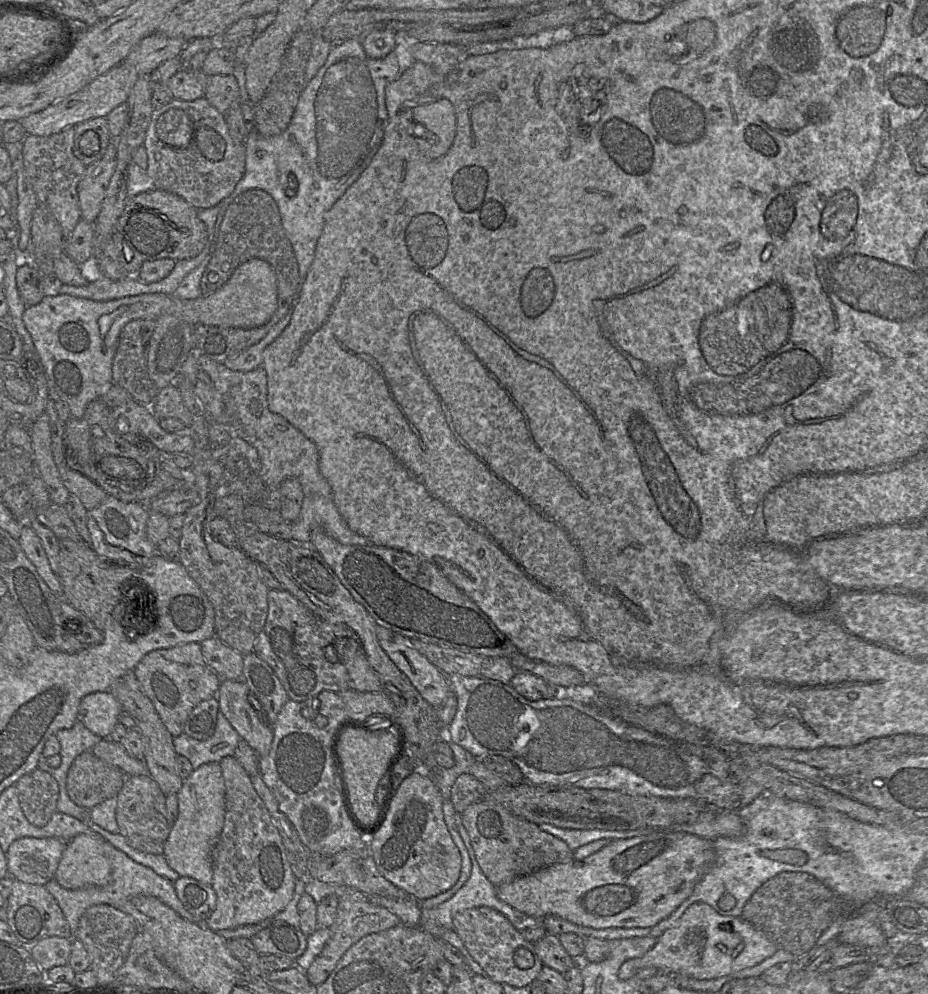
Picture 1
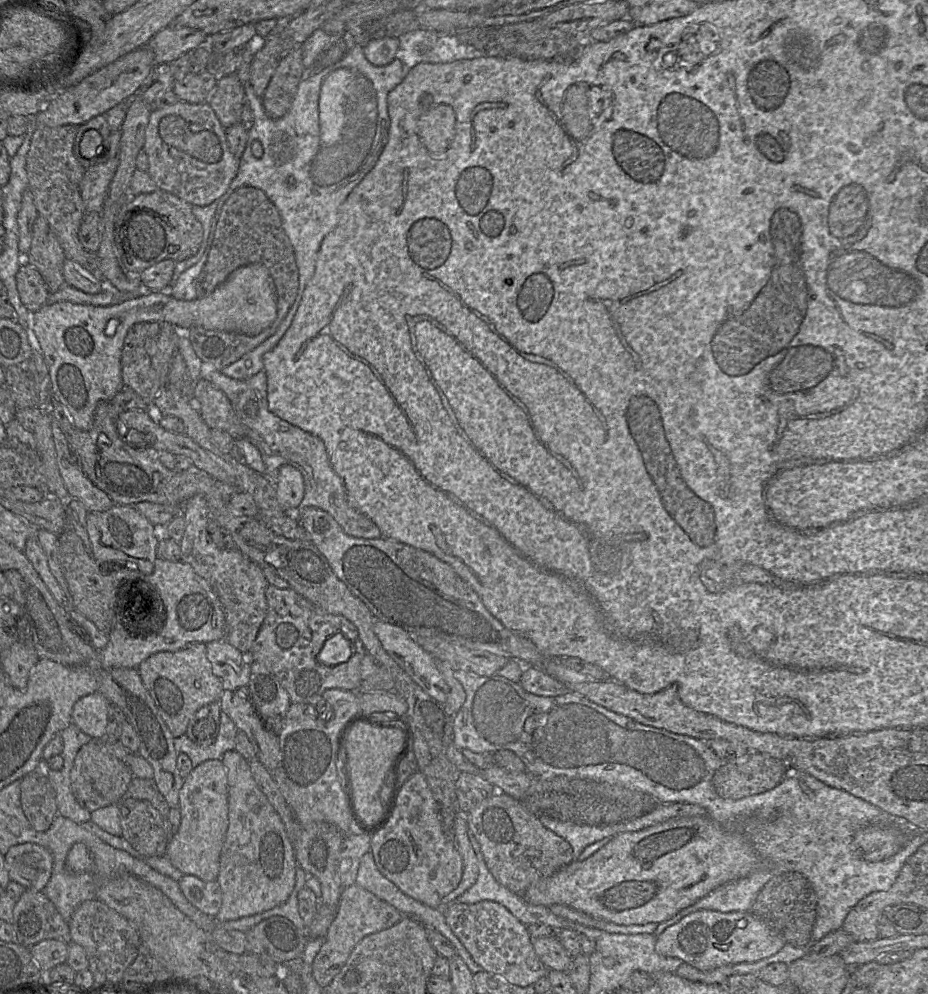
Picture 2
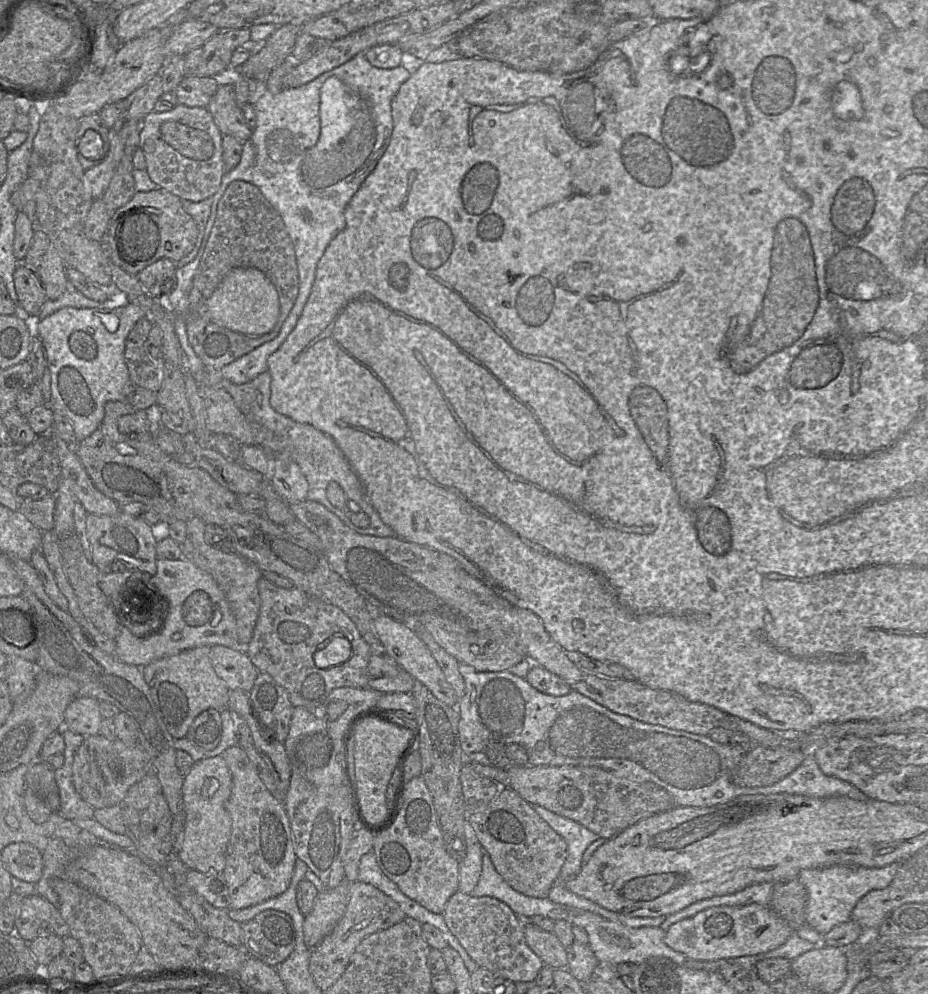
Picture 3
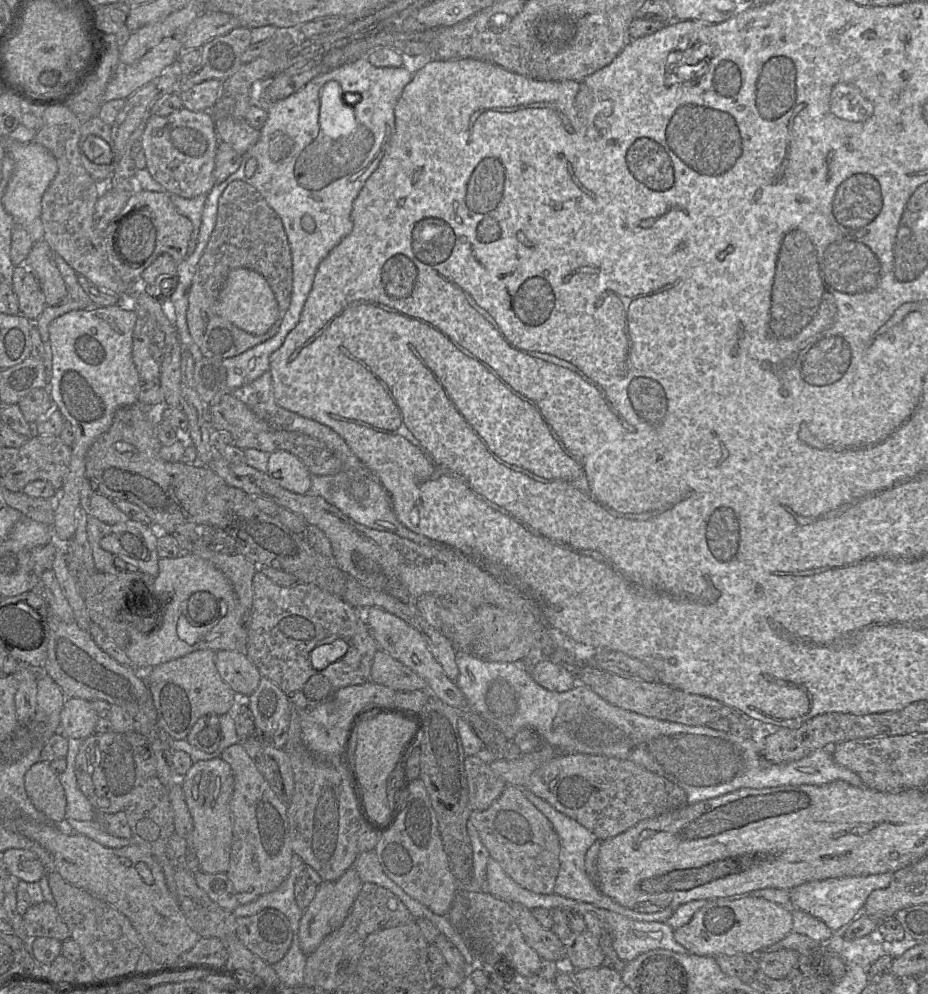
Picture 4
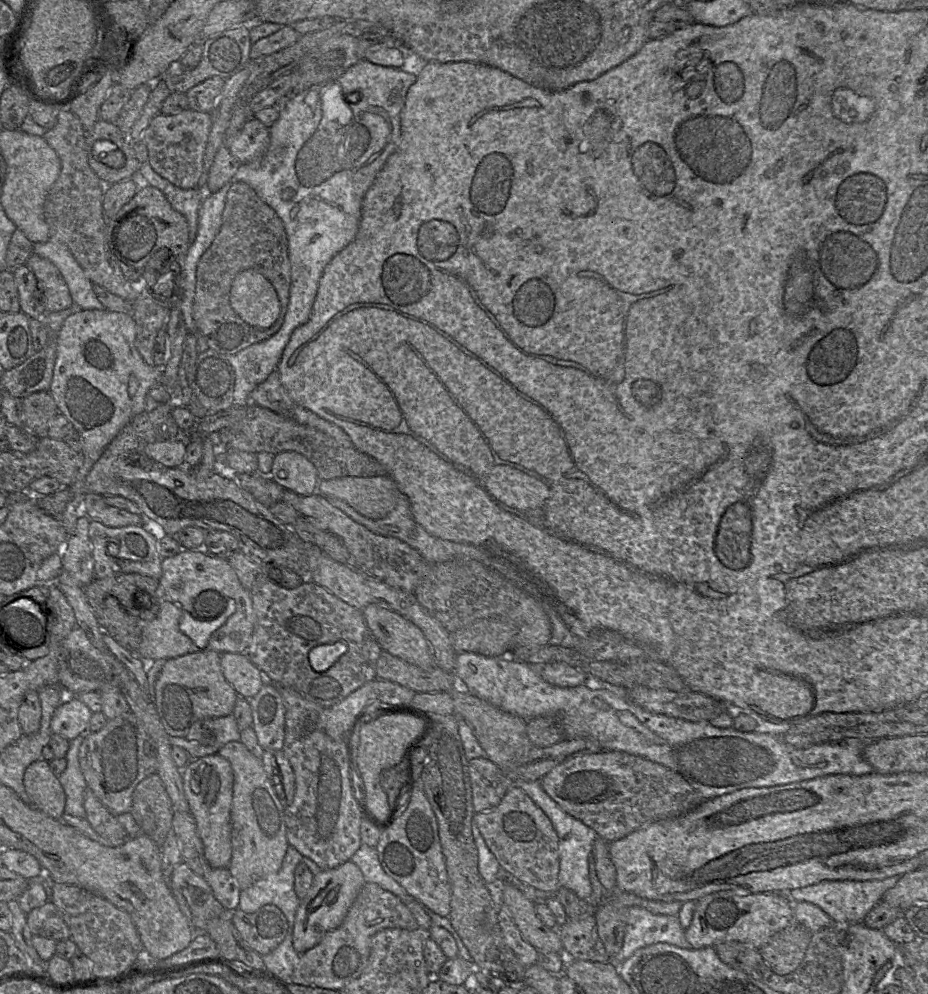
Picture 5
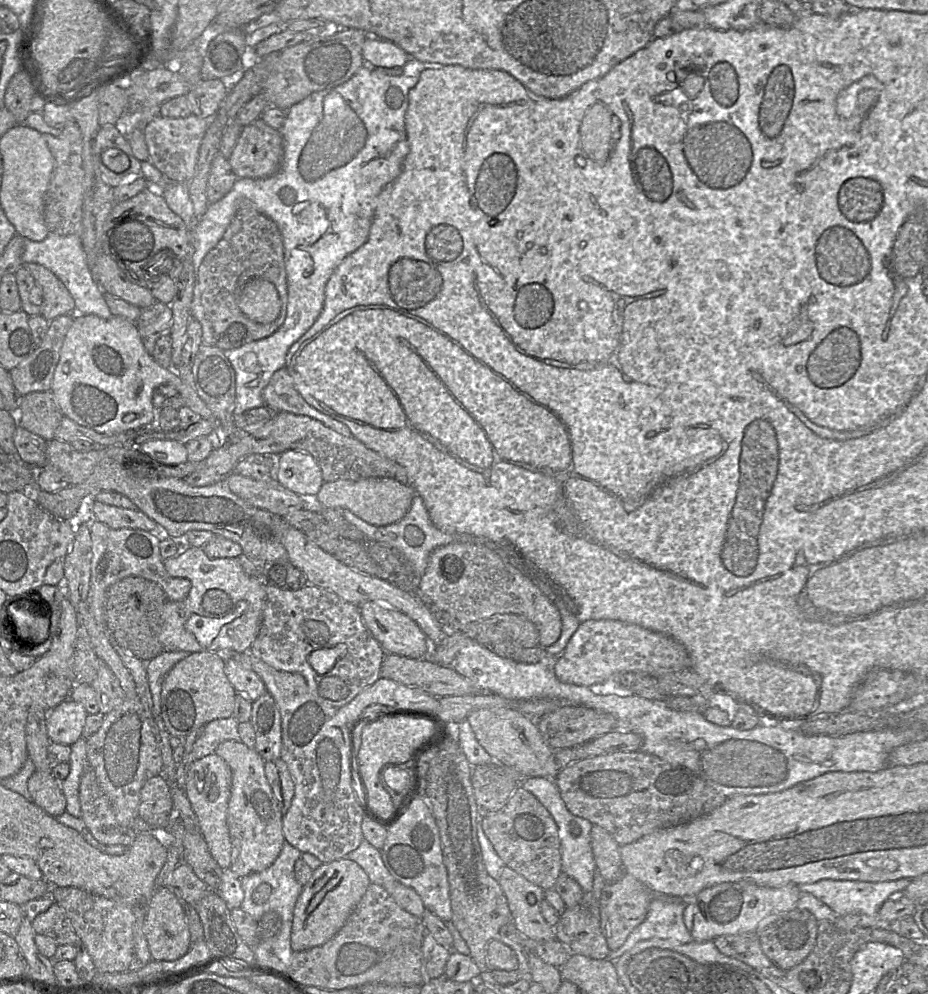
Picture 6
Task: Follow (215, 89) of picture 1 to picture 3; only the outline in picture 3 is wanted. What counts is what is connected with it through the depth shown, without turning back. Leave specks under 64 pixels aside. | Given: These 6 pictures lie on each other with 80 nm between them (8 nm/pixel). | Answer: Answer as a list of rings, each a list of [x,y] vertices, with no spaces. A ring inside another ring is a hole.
[[[229,80],[220,81],[207,109],[222,135],[234,136],[241,142],[251,137],[253,130],[246,123],[241,107],[237,105],[236,95]]]

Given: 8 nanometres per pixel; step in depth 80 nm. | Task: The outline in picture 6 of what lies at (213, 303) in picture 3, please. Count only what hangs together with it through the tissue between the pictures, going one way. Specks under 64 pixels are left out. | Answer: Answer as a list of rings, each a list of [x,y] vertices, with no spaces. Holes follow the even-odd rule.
[[[253,278],[239,290],[237,304],[252,321],[269,324],[281,311],[281,300],[275,286],[268,280]]]

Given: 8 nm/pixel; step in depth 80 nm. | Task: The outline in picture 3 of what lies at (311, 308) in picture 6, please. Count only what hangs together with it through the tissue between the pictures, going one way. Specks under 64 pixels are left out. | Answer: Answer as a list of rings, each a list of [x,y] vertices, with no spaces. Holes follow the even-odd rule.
[[[359,53],[356,56],[354,56],[352,59],[347,61],[346,63],[335,67],[334,69],[325,72],[315,78],[314,80],[299,86],[295,88],[287,88],[283,89],[279,93],[271,93],[269,91],[266,91],[263,93],[262,96],[258,98],[258,100],[253,103],[253,107],[255,109],[255,114],[256,114],[256,126],[253,129],[253,133],[251,137],[243,142],[243,149],[242,149],[242,156],[240,159],[239,164],[234,167],[232,170],[225,172],[225,174],[222,177],[219,189],[216,191],[216,193],[212,196],[212,204],[211,204],[211,209],[210,209],[210,214],[207,220],[207,223],[205,225],[205,230],[203,234],[203,239],[201,241],[201,244],[199,246],[198,252],[195,256],[195,258],[189,262],[188,264],[182,266],[182,267],[176,267],[175,271],[175,279],[176,279],[176,285],[173,291],[168,295],[164,296],[165,304],[168,306],[168,311],[170,311],[174,315],[174,331],[177,336],[177,339],[179,341],[180,347],[183,350],[183,356],[182,356],[182,370],[184,371],[184,382],[185,382],[185,372],[188,372],[191,374],[194,378],[194,376],[204,368],[204,364],[201,361],[201,359],[195,354],[194,350],[192,349],[188,336],[187,336],[187,331],[186,331],[186,324],[185,324],[185,316],[188,311],[188,296],[189,293],[192,289],[192,284],[193,284],[193,277],[198,269],[201,257],[203,255],[205,245],[207,243],[208,237],[210,235],[211,229],[213,227],[213,224],[215,222],[216,218],[216,210],[217,210],[217,205],[218,201],[222,197],[224,191],[228,187],[228,185],[236,180],[243,180],[245,182],[251,183],[255,186],[257,186],[262,194],[265,196],[265,198],[270,202],[270,204],[276,209],[276,211],[280,214],[282,217],[282,220],[285,224],[286,230],[288,232],[288,235],[294,245],[295,249],[295,254],[296,254],[296,262],[298,266],[298,272],[299,272],[299,292],[296,298],[296,301],[290,310],[287,318],[285,319],[279,334],[272,339],[269,342],[263,343],[262,345],[258,346],[256,349],[252,350],[251,352],[247,353],[246,355],[243,355],[242,357],[238,358],[237,360],[231,362],[230,364],[224,366],[221,369],[221,373],[223,375],[224,379],[229,380],[230,382],[234,384],[244,384],[247,382],[252,381],[255,379],[259,374],[266,372],[268,370],[267,366],[267,358],[274,353],[284,342],[284,340],[287,338],[289,333],[294,329],[297,320],[299,319],[301,312],[304,308],[304,305],[309,297],[309,294],[311,292],[314,280],[315,280],[315,274],[316,274],[316,268],[319,260],[323,256],[327,246],[331,242],[331,240],[338,234],[340,233],[345,225],[346,225],[346,219],[345,219],[345,210],[347,205],[349,204],[351,198],[353,195],[358,191],[359,187],[365,180],[365,178],[373,171],[381,157],[383,156],[385,150],[387,149],[392,131],[393,131],[393,120],[392,120],[392,100],[394,96],[396,95],[397,91],[401,87],[401,85],[407,81],[411,76],[411,73],[402,65],[399,65],[398,67],[395,68],[377,68],[372,66],[369,61],[366,59],[366,56],[364,53]]]

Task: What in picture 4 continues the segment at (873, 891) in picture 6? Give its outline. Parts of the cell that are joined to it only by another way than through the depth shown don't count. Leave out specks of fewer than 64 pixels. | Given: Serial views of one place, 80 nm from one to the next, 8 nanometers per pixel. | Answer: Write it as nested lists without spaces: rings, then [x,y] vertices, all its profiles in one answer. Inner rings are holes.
[[[886,872],[867,876],[829,878],[806,882],[790,890],[764,888],[750,894],[764,898],[785,908],[805,911],[823,921],[833,932],[837,932],[861,914],[866,899],[872,891],[889,886],[893,879],[893,874],[894,872]]]

